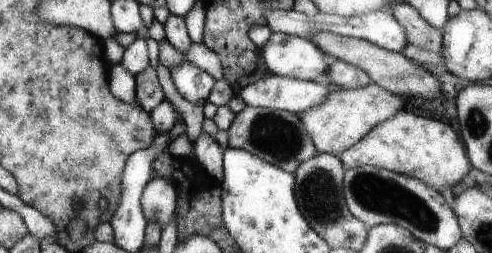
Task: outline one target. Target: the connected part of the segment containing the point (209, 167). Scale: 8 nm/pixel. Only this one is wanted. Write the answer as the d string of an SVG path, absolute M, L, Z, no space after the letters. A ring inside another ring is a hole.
M205 131L199 134L193 144L195 162L199 164L213 179L222 184L223 182L223 148L217 140Z

